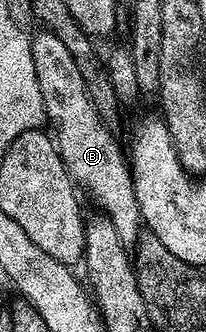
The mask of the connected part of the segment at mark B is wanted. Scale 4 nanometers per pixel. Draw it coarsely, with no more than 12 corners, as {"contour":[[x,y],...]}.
{"contour":[[68,46],[30,49],[45,119],[70,179],[123,242],[144,231],[127,153]]}

